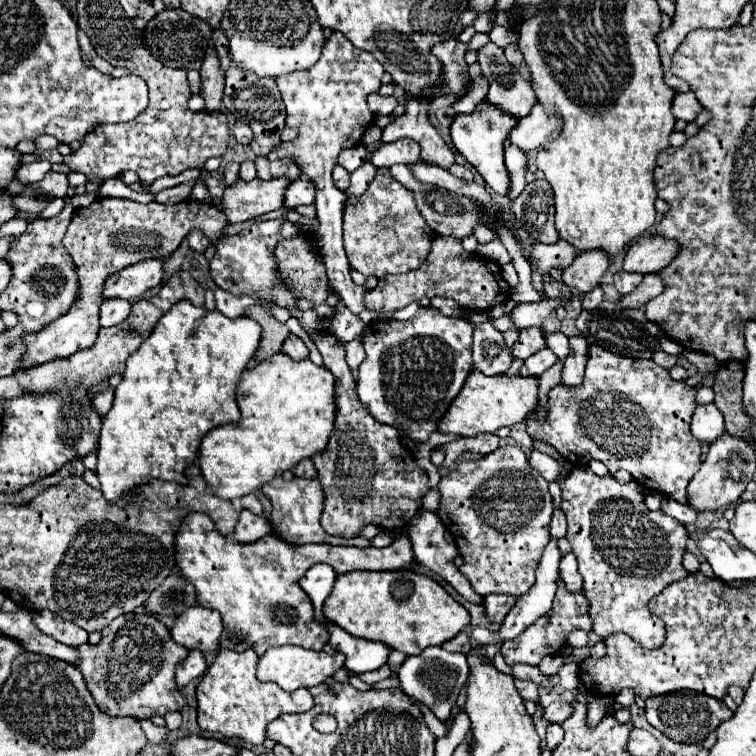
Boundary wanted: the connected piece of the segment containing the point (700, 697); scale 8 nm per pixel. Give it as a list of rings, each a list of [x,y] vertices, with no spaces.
[[[669,692],[669,694],[661,694],[661,696],[653,696],[645,700],[645,716],[653,728],[663,732],[673,742],[701,744],[723,720],[731,718],[733,712],[725,706],[725,702],[711,698],[707,694],[699,694],[699,692],[673,692],[671,694]]]

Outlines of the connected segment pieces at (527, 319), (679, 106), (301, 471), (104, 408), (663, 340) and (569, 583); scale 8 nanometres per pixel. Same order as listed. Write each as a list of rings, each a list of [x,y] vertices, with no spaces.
[[[541,300],[541,302],[527,302],[527,304],[519,304],[513,310],[513,322],[517,328],[529,328],[529,326],[541,326],[543,320],[555,312],[557,306],[569,306],[571,300]]]
[[[685,92],[685,94],[675,94],[673,100],[673,116],[681,118],[685,122],[693,122],[697,118],[697,114],[703,112],[703,106],[699,104],[695,92]]]
[[[309,458],[301,460],[293,470],[291,470],[295,476],[305,476],[305,478],[315,478],[317,476],[317,470],[313,466],[313,462]]]
[[[109,386],[103,388],[101,392],[97,392],[93,398],[93,406],[99,412],[99,416],[105,416],[109,412],[111,402],[113,402],[113,388],[109,388]]]
[[[661,336],[661,338],[659,338],[659,344],[661,344],[661,350],[663,350],[663,352],[673,354],[673,356],[679,356],[679,354],[683,352],[681,344],[677,344],[675,340],[669,340],[667,336]]]
[[[572,551],[567,552],[561,559],[561,578],[563,578],[567,590],[571,590],[571,592],[579,592],[583,586],[581,574],[577,570],[577,560]]]

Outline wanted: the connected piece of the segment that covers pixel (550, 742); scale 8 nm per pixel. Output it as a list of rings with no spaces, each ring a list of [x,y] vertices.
[[[549,724],[547,726],[547,748],[557,748],[557,744],[563,740],[563,730],[559,724]]]

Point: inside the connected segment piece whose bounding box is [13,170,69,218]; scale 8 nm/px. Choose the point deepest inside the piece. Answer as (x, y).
(34, 199)

